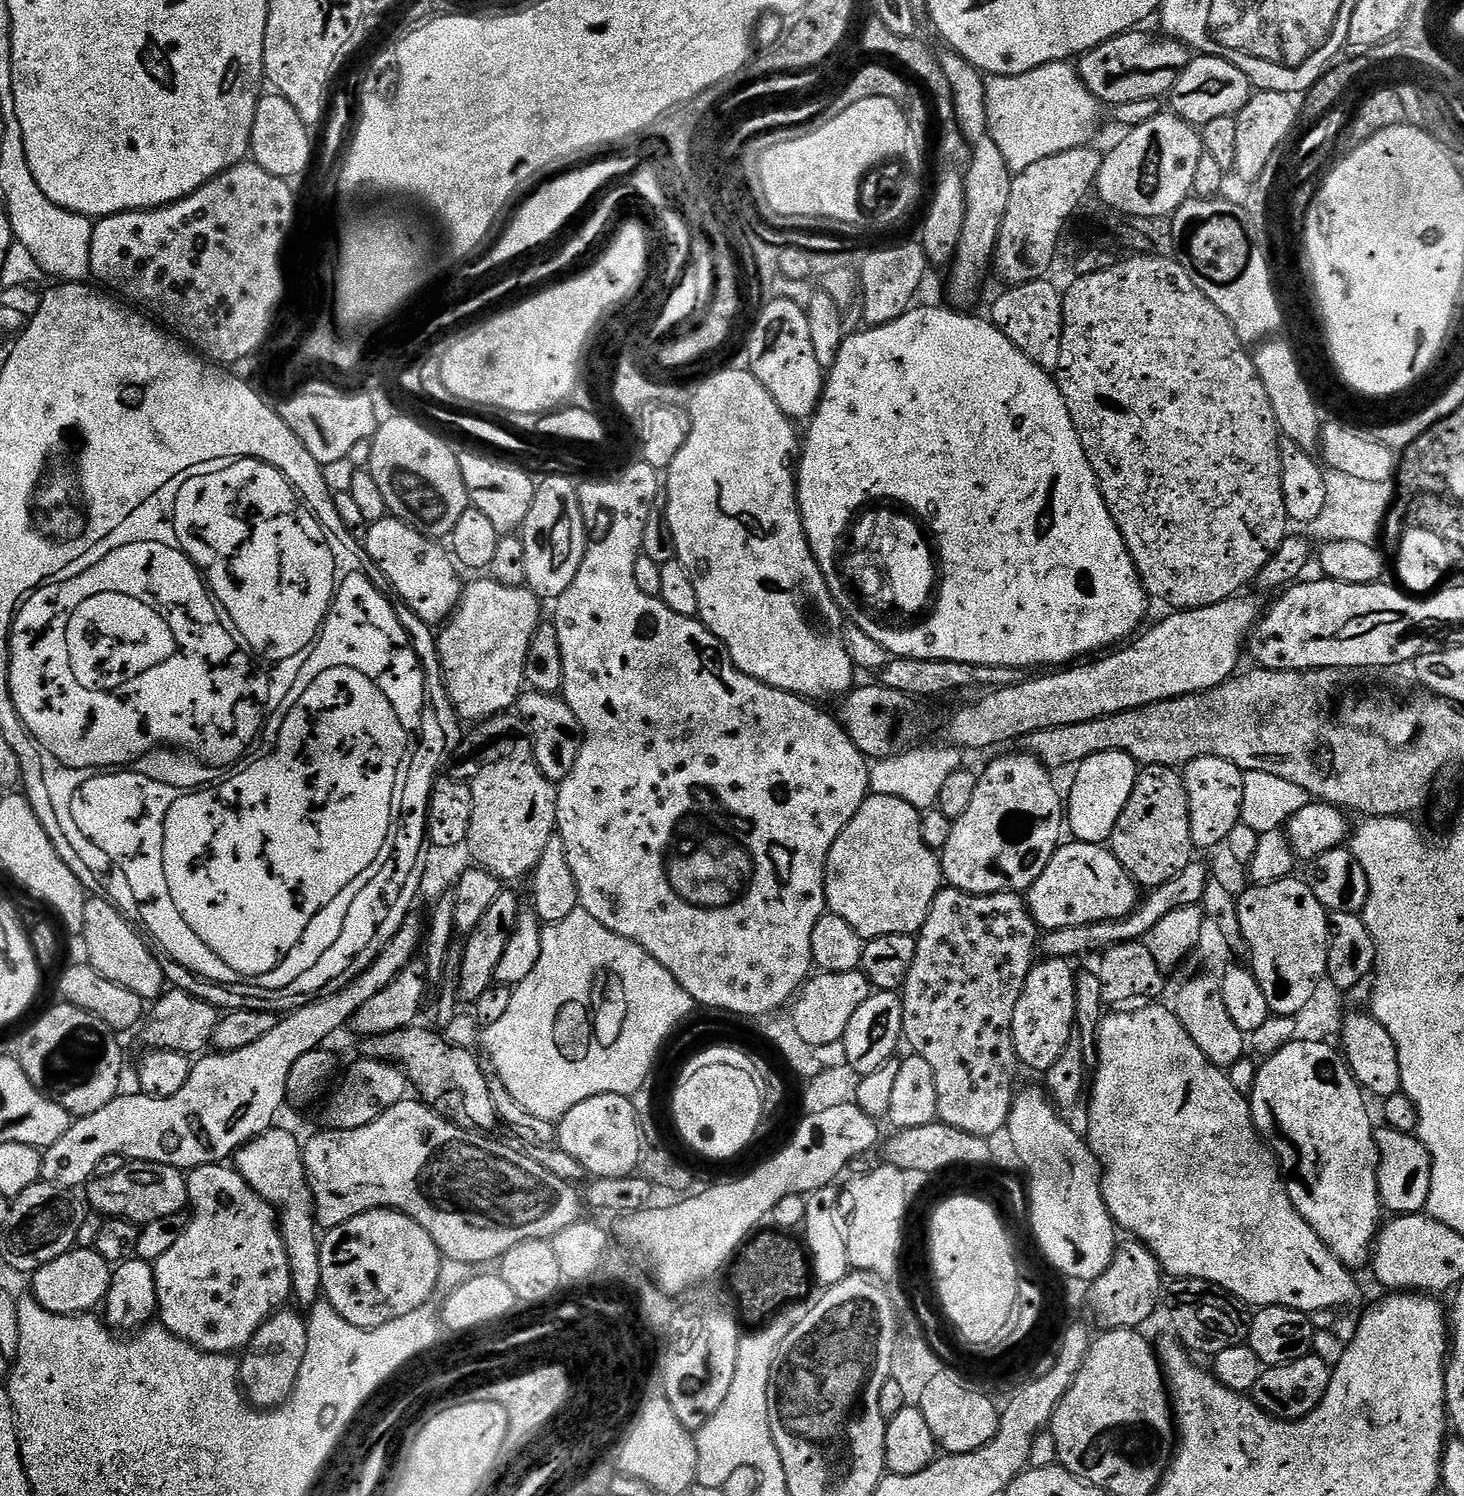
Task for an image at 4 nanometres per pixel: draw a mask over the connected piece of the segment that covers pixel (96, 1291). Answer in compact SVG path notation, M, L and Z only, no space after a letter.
M73 1248L71 1252L46 1262L37 1272L31 1273L30 1295L46 1310L63 1316L83 1316L99 1309L110 1290L113 1265L102 1258L95 1248Z

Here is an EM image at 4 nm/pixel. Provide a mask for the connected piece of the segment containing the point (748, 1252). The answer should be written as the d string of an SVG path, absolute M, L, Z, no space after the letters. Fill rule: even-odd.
M760 1230L755 1233L745 1243L744 1247L740 1249L738 1255L731 1261L730 1264L730 1273L732 1272L732 1292L734 1295L736 1295L736 1300L738 1303L740 1303L740 1312L739 1315L743 1317L745 1321L748 1320L760 1320L756 1322L764 1322L767 1321L769 1318L776 1315L777 1312L787 1309L789 1306L792 1306L792 1303L795 1302L795 1300L800 1300L803 1298L804 1295L808 1292L808 1287L813 1287L814 1281L813 1277L810 1275L810 1257L805 1249L805 1245L801 1243L799 1239L796 1240L794 1237L795 1235L789 1234L787 1231L784 1230L771 1230L772 1232L764 1232L765 1230Z

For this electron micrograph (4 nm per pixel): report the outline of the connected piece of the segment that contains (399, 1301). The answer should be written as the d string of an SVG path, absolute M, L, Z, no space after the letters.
M375 1208L374 1211L366 1211L356 1218L352 1218L349 1222L343 1223L342 1226L329 1229L321 1239L319 1252L319 1266L321 1267L322 1275L322 1294L323 1297L335 1308L335 1312L342 1318L346 1318L346 1322L350 1322L359 1328L377 1328L386 1322L394 1322L394 1318L400 1318L405 1314L413 1313L418 1308L425 1307L431 1300L435 1288L439 1287L440 1268L443 1264L440 1251L437 1249L437 1244L431 1238L426 1230L419 1226L408 1215L402 1215L401 1212L396 1212L388 1208Z

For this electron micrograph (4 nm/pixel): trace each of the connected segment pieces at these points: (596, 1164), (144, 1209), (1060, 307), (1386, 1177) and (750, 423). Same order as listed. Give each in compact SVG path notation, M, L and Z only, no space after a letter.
M598 1094L578 1102L558 1121L556 1138L560 1150L577 1159L589 1177L622 1178L633 1175L641 1167L642 1137L640 1123L631 1099L618 1094Z
M145 1160L125 1163L118 1174L96 1176L87 1185L87 1192L87 1207L91 1211L99 1212L105 1218L129 1220L141 1226L183 1213L189 1207L185 1173L174 1166L151 1164Z
M1041 278L1031 280L1025 284L1014 284L1005 287L1003 290L1005 292L992 304L992 313L990 313L992 324L998 326L998 330L1002 330L1002 334L1006 334L1006 338L1010 338L1010 342L1014 342L1014 346L1018 346L1018 350L1022 350L1022 354L1026 354L1026 358L1030 358L1030 362L1037 364L1046 373L1055 373L1058 366L1058 358L1062 358L1064 297L1061 289L1056 289L1048 281L1048 278Z
M1387 1126L1375 1129L1376 1149L1380 1155L1378 1190L1380 1203L1392 1214L1420 1214L1428 1207L1432 1155L1426 1146L1411 1132L1399 1132Z
M743 367L740 368L728 368L725 372L714 373L709 380L702 381L691 393L690 409L692 408L692 412L690 411L690 419L688 421L688 437L682 446L682 450L678 450L678 454L674 454L674 462L670 462L670 466L666 470L666 496L668 492L668 500L666 499L666 515L668 518L668 530L672 534L672 541L676 547L676 559L682 562L682 566L686 566L686 570L694 582L694 590L698 593L698 619L700 623L706 625L706 627L723 642L724 649L728 652L728 657L731 658L734 662L734 666L738 670L742 670L750 678L754 678L763 684L768 684L772 688L777 688L783 692L792 692L796 696L803 696L813 702L824 702L820 700L826 699L827 696L837 696L837 698L840 698L853 687L854 681L852 681L852 672L854 673L854 665L850 658L850 654L846 650L846 642L844 641L846 617L844 613L840 611L840 607L834 602L834 598L830 594L826 578L818 566L816 555L810 550L810 542L806 538L804 527L802 526L802 514L800 513L800 507L796 501L796 474L794 471L794 461L798 456L798 432L796 436L795 430L792 429L795 428L793 421L789 420L786 414L782 414L782 410L778 410L774 398L770 398L770 394L766 394L766 386L762 386L762 382L758 382L758 378L754 378L751 372L745 370Z

